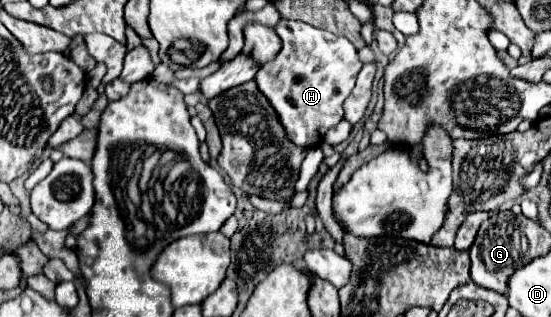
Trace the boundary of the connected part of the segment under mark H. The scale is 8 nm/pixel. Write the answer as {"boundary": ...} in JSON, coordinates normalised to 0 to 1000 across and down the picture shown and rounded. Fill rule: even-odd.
{"boundary":[[[508,63],[501,101],[512,126],[512,158],[497,189],[472,208],[465,265],[490,328],[497,328],[526,442],[541,461],[570,467],[588,442],[592,410],[624,372],[621,328],[635,303],[657,202],[635,126],[595,95],[555,69]]]}

